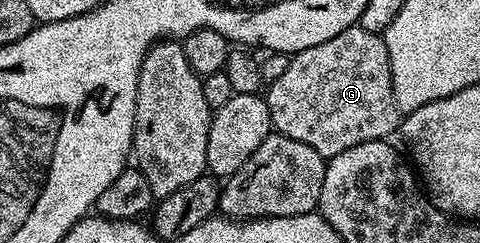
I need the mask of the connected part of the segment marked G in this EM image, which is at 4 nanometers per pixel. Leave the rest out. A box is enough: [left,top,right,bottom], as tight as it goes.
[265,23,401,159]

